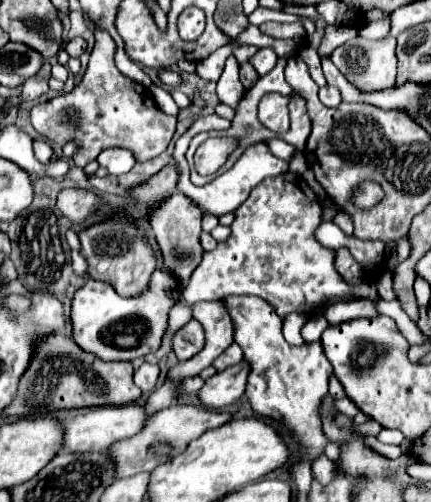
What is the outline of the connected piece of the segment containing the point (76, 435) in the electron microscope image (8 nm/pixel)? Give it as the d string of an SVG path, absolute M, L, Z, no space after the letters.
M131 402L125 406L107 406L107 408L95 408L87 414L79 414L73 420L65 422L65 434L63 434L63 446L71 452L95 452L95 450L105 450L111 444L135 436L143 424L147 424L149 414L145 410L145 404L141 402Z

